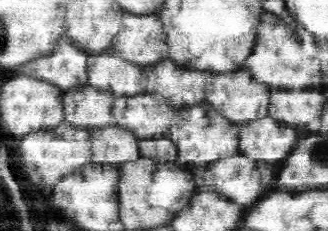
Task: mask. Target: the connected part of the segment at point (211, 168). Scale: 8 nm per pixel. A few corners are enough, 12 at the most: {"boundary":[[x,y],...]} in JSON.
{"boundary":[[241,153],[194,167],[194,181],[248,205],[276,179]]}

